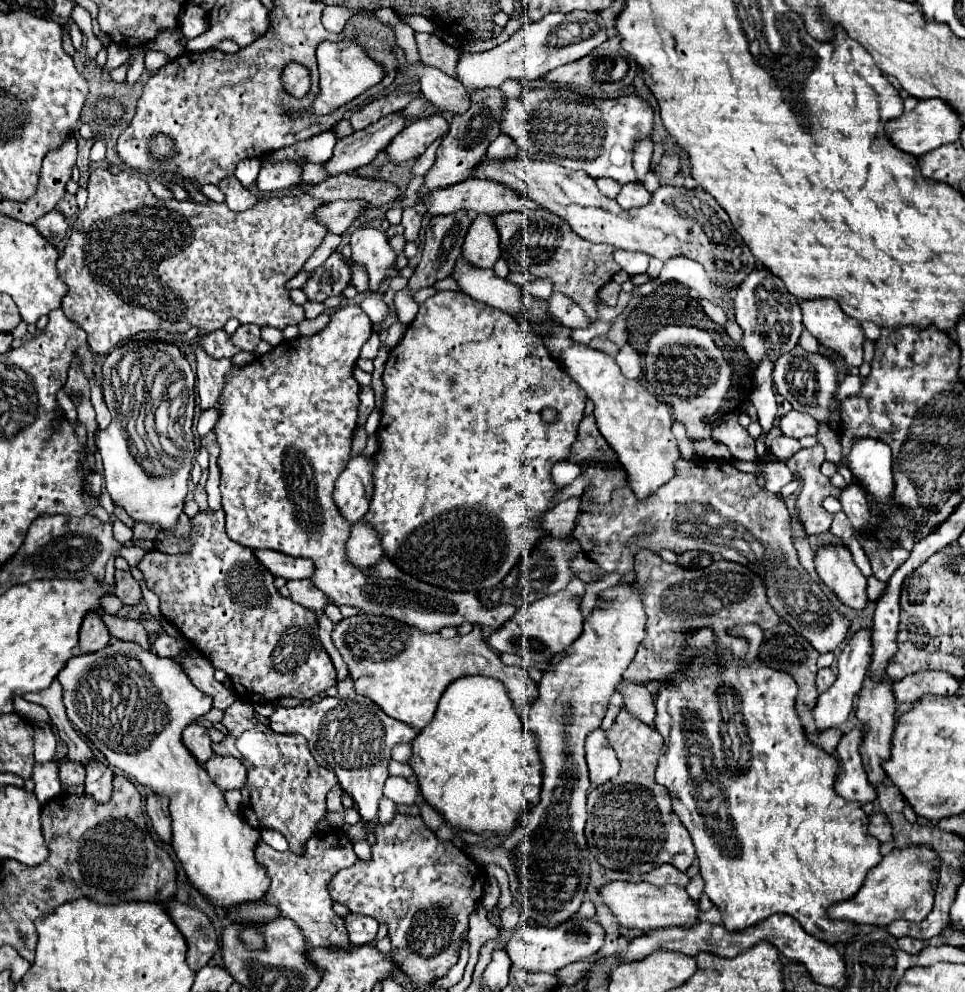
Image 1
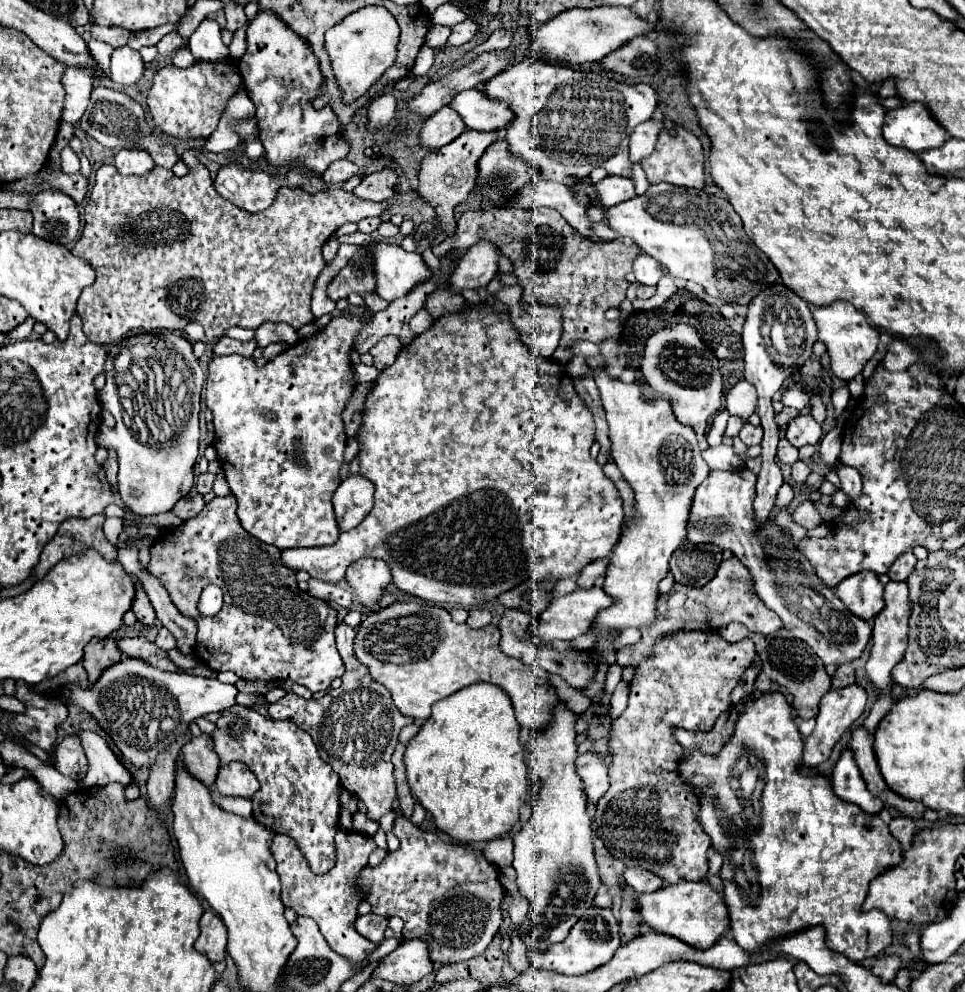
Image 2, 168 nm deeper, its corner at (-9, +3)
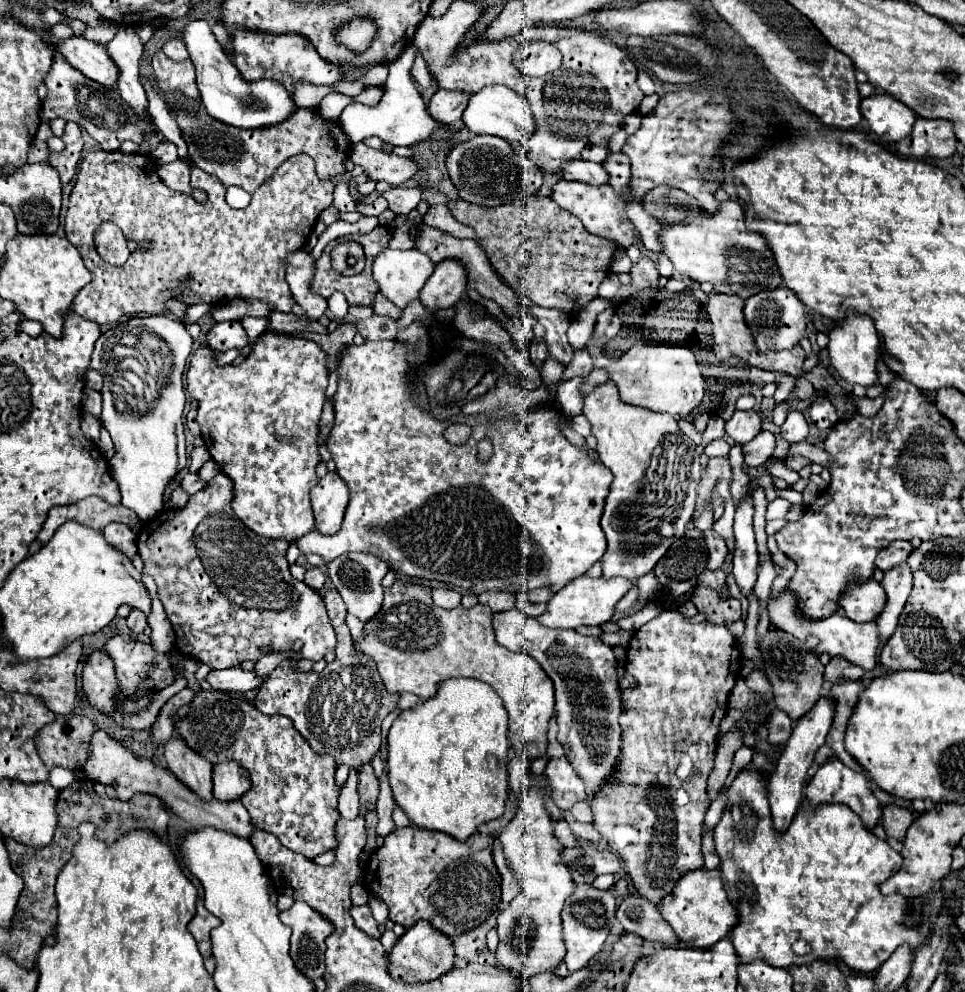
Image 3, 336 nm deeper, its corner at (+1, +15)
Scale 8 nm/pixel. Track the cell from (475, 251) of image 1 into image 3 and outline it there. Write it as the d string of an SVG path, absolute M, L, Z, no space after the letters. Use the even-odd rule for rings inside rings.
M445 260L445 264L435 266L435 272L419 292L419 300L431 314L435 314L437 310L455 306L463 298L463 292L465 272L461 272L461 264Z

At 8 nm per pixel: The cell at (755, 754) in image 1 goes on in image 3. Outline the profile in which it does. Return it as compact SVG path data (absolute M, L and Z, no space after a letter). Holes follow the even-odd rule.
M747 768L741 770L733 782L731 788L727 788L729 794L729 802L731 802L731 810L725 810L721 822L715 828L715 846L717 846L717 854L721 858L721 874L723 874L723 886L725 892L729 896L731 902L737 902L737 910L739 910L739 924L733 928L731 932L731 940L735 944L735 952L739 956L739 960L743 964L755 962L755 960L763 960L775 968L787 968L787 966L801 966L801 964L811 964L813 960L823 960L823 962L841 962L845 964L849 970L853 972L861 972L861 974L871 974L875 972L893 952L895 948L907 944L909 948L919 948L921 944L927 944L927 936L923 936L919 932L921 922L917 924L905 924L905 914L909 914L909 900L901 894L891 894L889 900L883 900L883 894L879 892L879 886L893 876L901 864L903 858L899 852L895 852L885 840L879 840L873 832L865 832L865 826L861 824L861 820L857 820L857 816L853 816L853 812L849 808L843 808L843 804L821 804L821 808L817 810L809 810L809 808L801 808L797 812L797 818L793 818L789 830L781 836L773 830L771 826L771 812L769 812L769 802L767 802L767 778L763 774L759 774L755 768ZM797 940L805 940L811 946L811 952L807 956L797 956L791 946Z

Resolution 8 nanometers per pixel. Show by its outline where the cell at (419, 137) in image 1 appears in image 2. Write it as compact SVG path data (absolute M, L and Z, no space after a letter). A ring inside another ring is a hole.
M445 106L425 120L421 134L419 134L419 142L425 148L437 150L437 148L453 142L463 130L465 130L465 124L463 124L461 116L457 112L453 112L449 106Z

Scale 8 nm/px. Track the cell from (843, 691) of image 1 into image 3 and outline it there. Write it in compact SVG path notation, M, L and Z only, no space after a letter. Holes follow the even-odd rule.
M821 698L811 712L807 712L801 720L795 722L795 728L791 732L791 738L787 742L787 752L783 750L777 768L773 770L771 778L769 778L769 806L771 806L771 816L773 816L773 828L777 832L785 832L793 820L793 816L799 810L799 804L803 800L803 782L807 778L807 770L813 764L815 752L825 744L827 732L831 728L833 722L833 700L829 698Z

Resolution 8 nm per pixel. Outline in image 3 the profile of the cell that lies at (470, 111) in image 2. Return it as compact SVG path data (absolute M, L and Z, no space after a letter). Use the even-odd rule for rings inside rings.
M485 86L479 92L471 94L469 104L463 112L463 122L473 134L499 136L509 142L527 142L535 132L535 118L529 104L517 92L505 86Z

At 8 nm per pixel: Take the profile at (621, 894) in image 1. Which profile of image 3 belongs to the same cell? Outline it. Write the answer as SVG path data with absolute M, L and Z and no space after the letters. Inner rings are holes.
M701 868L697 872L685 874L677 882L677 888L665 896L659 912L671 924L675 934L691 948L711 948L715 942L725 938L735 928L735 924L739 924L737 908L733 908L725 894L719 870Z

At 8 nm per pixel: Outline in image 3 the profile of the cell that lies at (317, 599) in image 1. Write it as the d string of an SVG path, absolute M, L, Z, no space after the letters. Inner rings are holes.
M307 568L307 572L305 572L305 584L307 586L311 586L313 590L323 590L323 586L325 586L325 574L323 574L323 570L321 568Z

